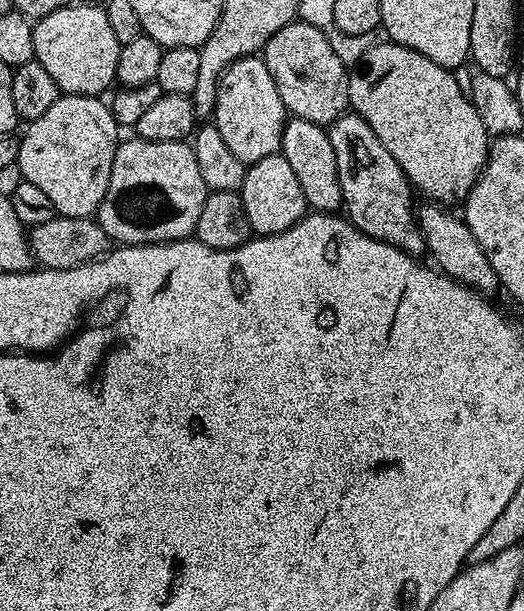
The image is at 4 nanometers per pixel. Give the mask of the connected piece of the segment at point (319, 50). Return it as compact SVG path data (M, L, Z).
M303 20L293 21L287 27L275 31L263 50L263 59L267 63L267 71L271 71L271 79L275 79L275 87L279 87L279 99L283 99L286 110L293 117L302 117L316 125L326 127L333 124L333 120L349 109L349 74L347 66L335 55L329 42L326 30L311 27L311 23Z

